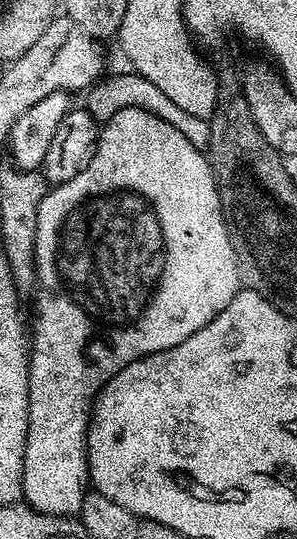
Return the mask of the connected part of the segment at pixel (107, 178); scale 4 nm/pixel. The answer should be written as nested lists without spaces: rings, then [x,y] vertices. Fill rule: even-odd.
[[[124,108],[116,112],[107,122],[101,123],[98,143],[92,160],[72,180],[47,189],[44,200],[36,212],[36,248],[34,249],[34,273],[36,293],[34,298],[34,338],[28,342],[30,375],[28,376],[28,434],[24,440],[24,464],[22,465],[22,498],[27,506],[41,514],[61,514],[74,516],[81,511],[90,486],[90,469],[86,459],[86,429],[90,427],[90,412],[98,393],[128,364],[149,354],[164,352],[200,332],[228,308],[240,289],[236,252],[228,236],[226,221],[222,215],[222,205],[218,186],[214,183],[214,173],[209,157],[190,143],[182,132],[176,132],[172,124],[144,112],[140,108]]]

